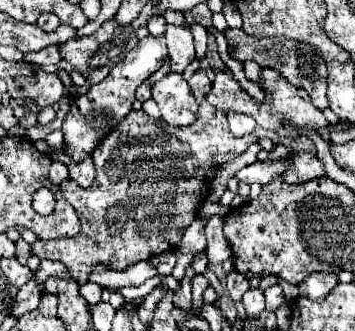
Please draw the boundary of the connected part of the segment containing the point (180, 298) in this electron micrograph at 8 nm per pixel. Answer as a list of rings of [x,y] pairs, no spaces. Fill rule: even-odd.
[[[189,265],[187,271],[185,271],[185,275],[183,275],[183,279],[179,281],[177,293],[173,293],[173,303],[175,303],[175,307],[183,309],[185,313],[189,313],[191,307],[193,307],[193,303],[191,303],[191,279],[193,279],[193,275],[195,275],[195,271],[193,271],[193,267]]]

